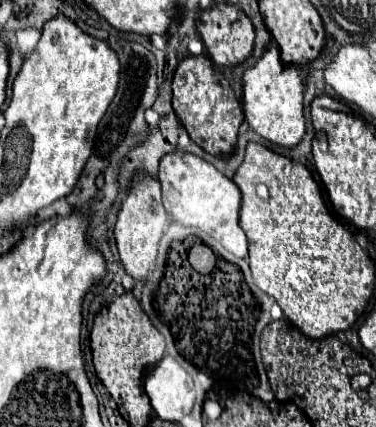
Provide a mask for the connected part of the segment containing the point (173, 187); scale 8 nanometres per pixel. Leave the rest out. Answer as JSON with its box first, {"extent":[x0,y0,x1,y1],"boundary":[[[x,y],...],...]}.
{"extent":[159,153,247,257],"boundary":[[[167,153],[159,165],[159,183],[163,187],[163,205],[173,221],[199,227],[211,233],[229,253],[247,257],[247,237],[239,227],[239,205],[241,193],[219,169],[193,153]]]}

